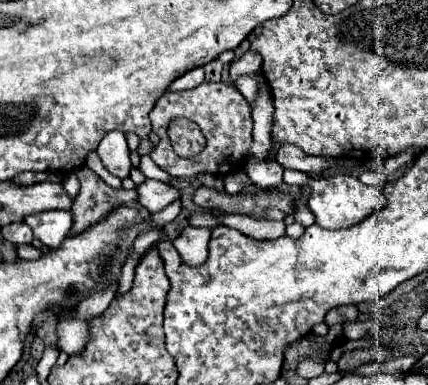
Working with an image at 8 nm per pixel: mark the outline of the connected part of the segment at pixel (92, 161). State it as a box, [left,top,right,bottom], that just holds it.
[85,152,121,188]

